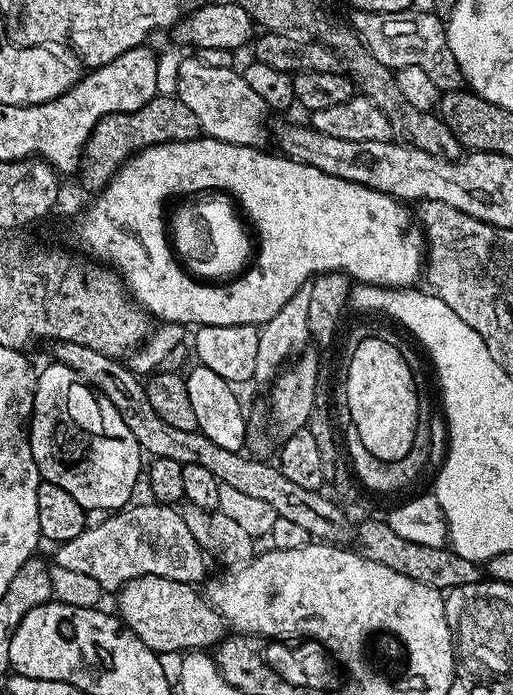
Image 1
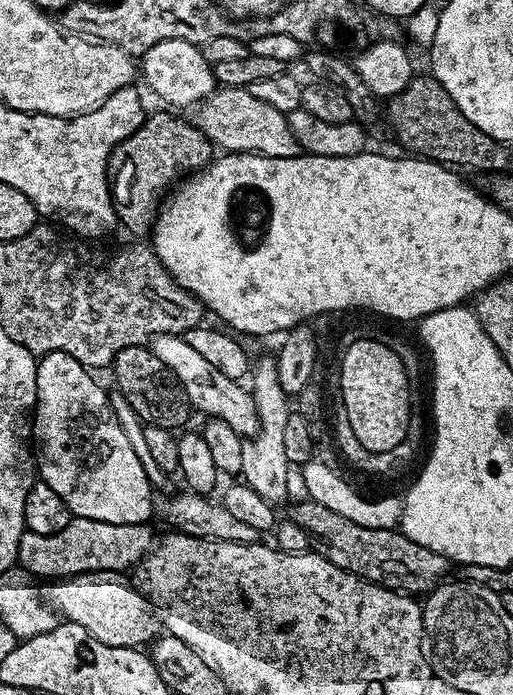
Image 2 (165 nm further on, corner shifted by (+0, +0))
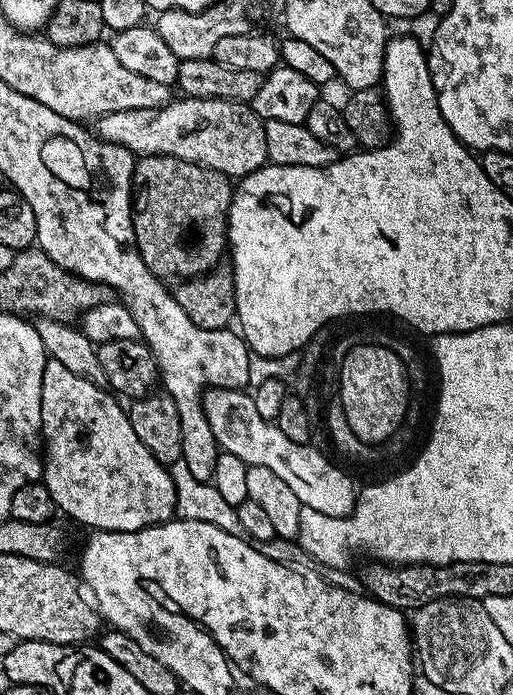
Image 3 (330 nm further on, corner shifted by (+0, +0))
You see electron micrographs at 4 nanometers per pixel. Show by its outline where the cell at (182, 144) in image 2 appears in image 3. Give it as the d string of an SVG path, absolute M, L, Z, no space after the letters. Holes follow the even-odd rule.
M142 156L136 161L136 169L132 175L132 186L134 195L132 197L132 225L134 226L134 238L138 250L142 254L142 262L146 262L148 269L156 276L169 278L168 276L180 276L176 278L191 278L203 276L215 269L221 263L220 255L225 255L228 242L228 211L232 205L232 193L234 191L233 181L226 174L218 170L204 168L201 164L186 162L182 158L173 156Z

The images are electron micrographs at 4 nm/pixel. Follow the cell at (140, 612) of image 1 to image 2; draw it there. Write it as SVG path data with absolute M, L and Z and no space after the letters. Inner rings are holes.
M110 572L56 578L43 585L42 595L51 611L53 608L67 623L84 627L98 642L115 648L140 648L157 635L158 620L152 601L139 587L131 588L124 579L123 575Z

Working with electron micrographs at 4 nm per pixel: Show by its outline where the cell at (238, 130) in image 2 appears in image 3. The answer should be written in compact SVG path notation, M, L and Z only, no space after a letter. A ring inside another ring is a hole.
M184 96L169 100L161 108L118 110L96 117L94 132L100 139L122 146L137 157L182 158L186 162L218 170L230 178L248 176L269 163L264 121L249 105L222 98Z

